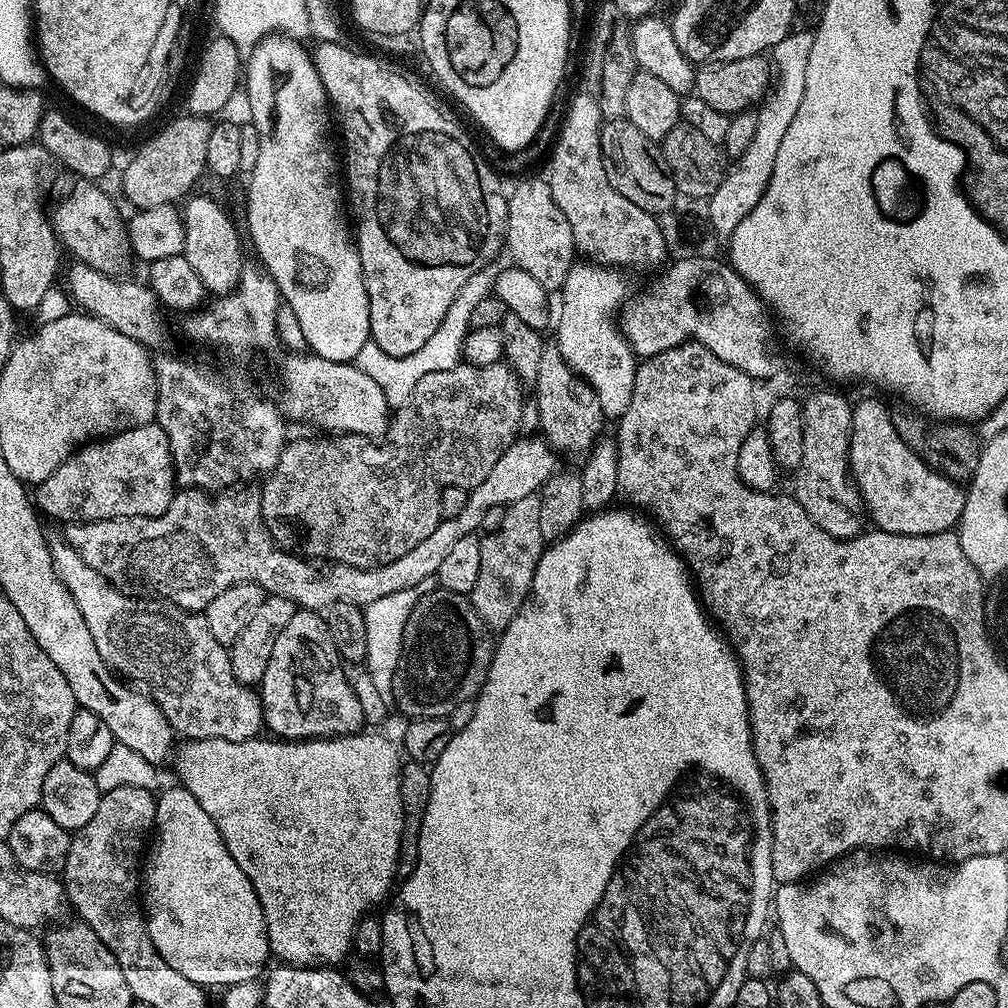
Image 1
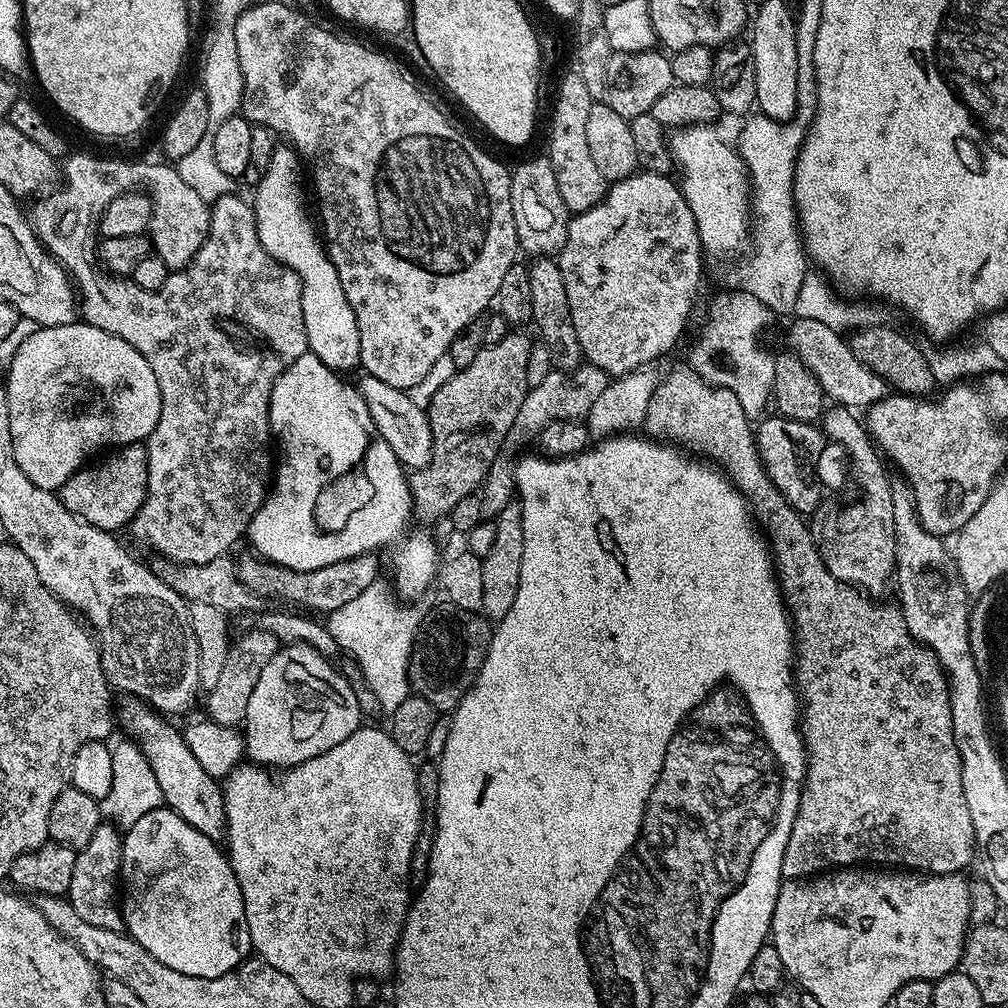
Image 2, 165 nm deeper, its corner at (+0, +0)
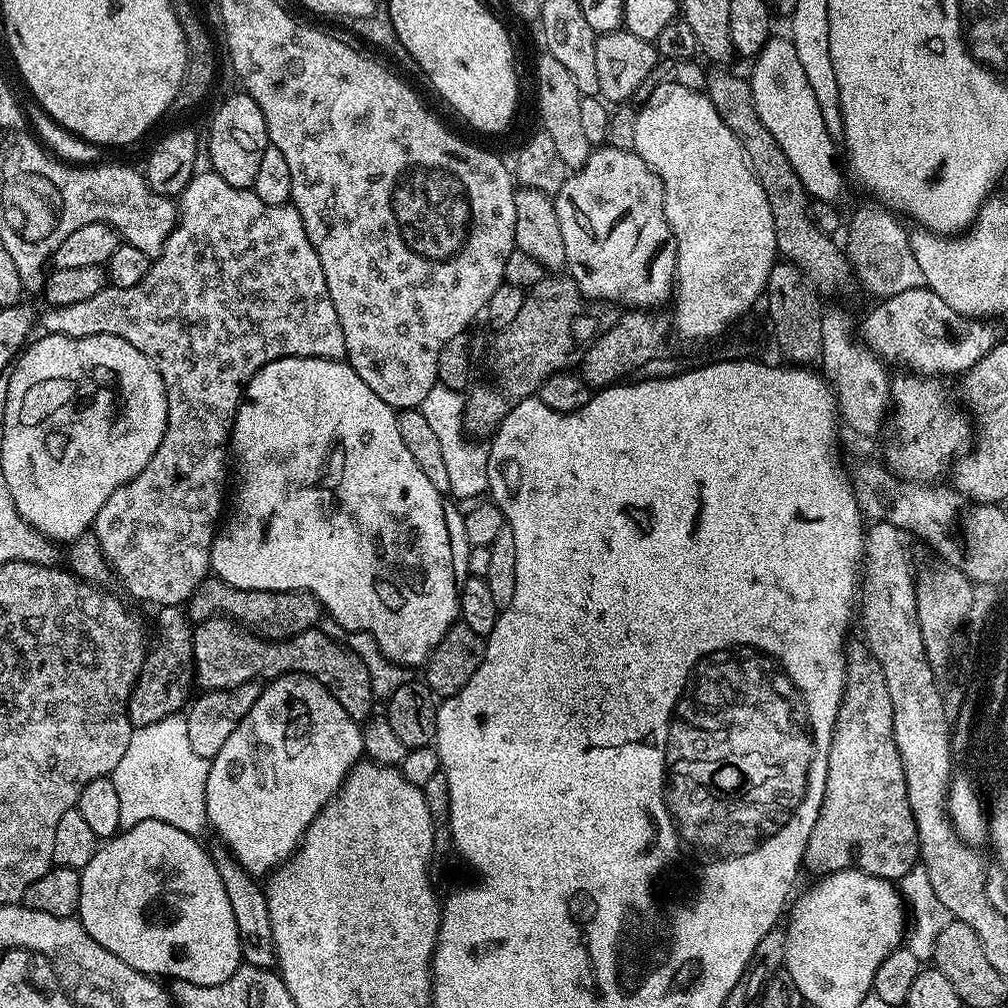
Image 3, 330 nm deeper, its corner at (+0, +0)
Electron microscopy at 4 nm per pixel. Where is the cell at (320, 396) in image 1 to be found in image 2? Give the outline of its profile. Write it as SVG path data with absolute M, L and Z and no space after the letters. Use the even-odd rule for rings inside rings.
M367 374L361 377L358 387L366 402L366 410L370 410L370 418L377 434L388 443L390 450L394 450L405 469L419 470L428 467L428 463L432 461L432 431L427 411L414 406L405 389L389 386L387 382Z

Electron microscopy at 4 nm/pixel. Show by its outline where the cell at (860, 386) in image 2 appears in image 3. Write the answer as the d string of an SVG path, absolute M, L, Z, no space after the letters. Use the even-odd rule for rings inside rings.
M928 287L905 290L892 297L881 299L868 316L868 321L862 324L862 339L869 348L884 362L885 365L897 364L897 369L907 370L921 376L948 377L954 372L963 374L970 371L983 356L990 354L990 350L998 342L998 335L991 328L989 321L984 318L963 316L951 306L946 306L938 294L934 294Z

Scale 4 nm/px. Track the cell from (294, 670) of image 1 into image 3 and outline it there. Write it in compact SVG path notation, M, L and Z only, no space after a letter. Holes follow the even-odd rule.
M291 672L289 676L278 676L275 680L269 680L261 687L258 702L254 702L254 706L250 706L250 714L246 718L242 718L242 722L238 722L238 726L234 726L234 734L230 734L230 738L226 738L222 750L218 750L218 754L212 757L208 765L206 814L211 831L214 830L220 835L219 843L232 853L232 857L248 871L249 875L255 878L267 877L291 858L296 847L300 845L300 839L306 834L310 822L314 822L316 815L332 801L336 791L344 785L348 771L355 764L359 764L364 755L361 725L346 714L346 710L338 704L334 694L330 694L330 690L326 690L326 686L322 686L322 682L304 676L300 672Z

